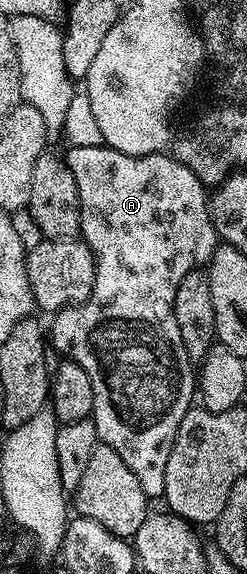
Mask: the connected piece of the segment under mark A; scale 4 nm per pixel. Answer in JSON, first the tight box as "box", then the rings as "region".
{"box":[50,143,218,498],"region":[[[103,143],[94,146],[69,147],[66,159],[70,174],[74,174],[74,182],[78,182],[78,198],[80,199],[80,236],[85,244],[92,249],[92,255],[96,258],[96,281],[92,292],[83,304],[70,308],[62,308],[51,317],[52,332],[50,328],[50,344],[58,351],[64,352],[67,359],[76,361],[86,375],[90,377],[90,386],[94,386],[94,406],[92,407],[91,420],[96,424],[96,439],[101,444],[110,446],[130,471],[142,490],[149,498],[163,497],[166,486],[166,458],[170,458],[170,446],[174,442],[174,434],[182,422],[182,418],[188,413],[194,404],[194,366],[186,358],[186,350],[182,346],[182,334],[178,334],[178,322],[174,322],[174,294],[178,290],[178,282],[186,278],[186,274],[197,267],[196,264],[207,262],[212,258],[212,251],[218,247],[216,228],[212,225],[210,211],[210,196],[206,191],[206,185],[182,162],[176,160],[172,154],[157,154],[155,156],[131,156],[122,154],[118,150],[105,146]]]}

